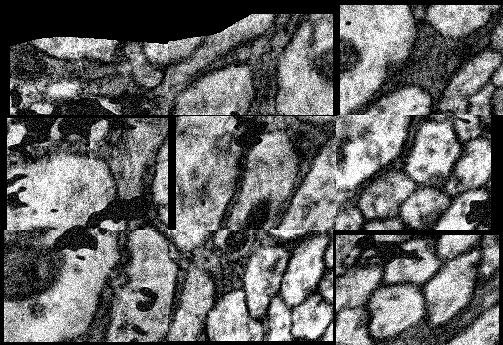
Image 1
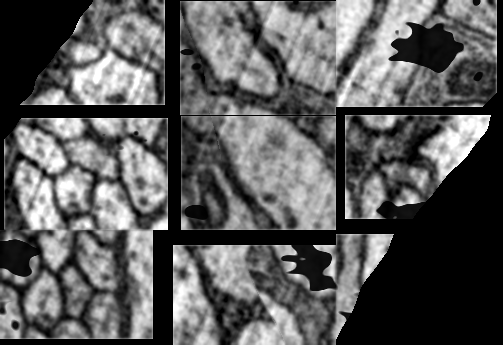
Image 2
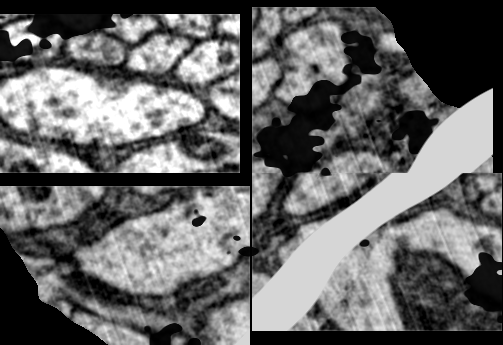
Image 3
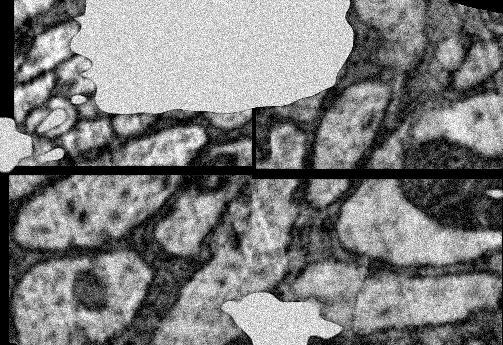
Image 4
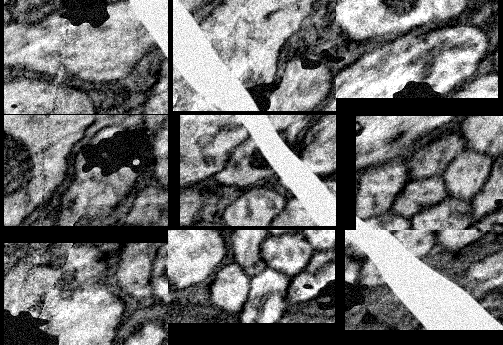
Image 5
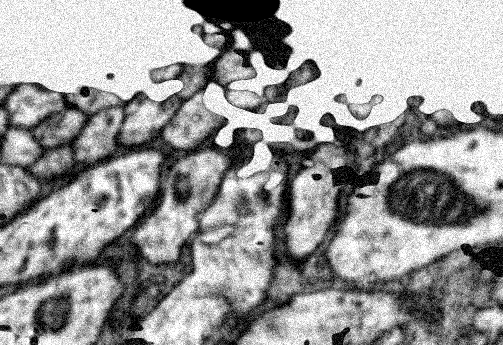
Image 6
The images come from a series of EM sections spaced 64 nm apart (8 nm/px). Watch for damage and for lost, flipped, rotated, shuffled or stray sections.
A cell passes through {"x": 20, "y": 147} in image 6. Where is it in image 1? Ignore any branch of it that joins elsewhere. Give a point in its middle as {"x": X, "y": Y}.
{"x": 420, "y": 212}

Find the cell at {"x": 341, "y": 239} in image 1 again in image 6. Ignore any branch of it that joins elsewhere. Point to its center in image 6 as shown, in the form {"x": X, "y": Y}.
{"x": 99, "y": 136}

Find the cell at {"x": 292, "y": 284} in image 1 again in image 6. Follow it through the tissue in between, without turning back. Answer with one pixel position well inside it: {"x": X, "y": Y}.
{"x": 151, "y": 108}

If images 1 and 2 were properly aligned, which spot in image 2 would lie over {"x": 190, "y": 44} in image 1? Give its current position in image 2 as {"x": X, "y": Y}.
{"x": 363, "y": 245}

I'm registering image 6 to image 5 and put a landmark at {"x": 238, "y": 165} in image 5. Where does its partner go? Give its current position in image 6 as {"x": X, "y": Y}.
{"x": 212, "y": 175}

